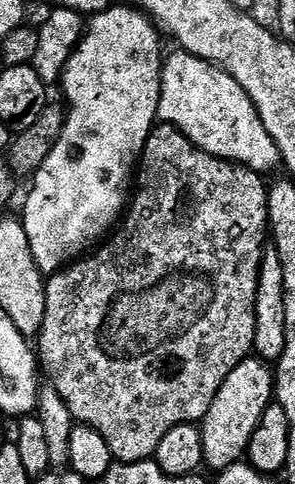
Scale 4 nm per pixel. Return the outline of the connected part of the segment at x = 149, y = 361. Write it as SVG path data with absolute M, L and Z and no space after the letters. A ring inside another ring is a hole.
M155 125L136 167L136 189L129 199L128 209L120 225L93 252L46 278L44 324L42 333L36 338L36 353L41 373L45 381L56 388L68 412L72 412L75 423L94 428L104 438L112 456L119 463L153 459L160 440L164 440L164 435L172 428L185 422L201 423L228 372L232 372L232 368L236 368L236 364L244 361L253 351L258 269L262 267L262 241L267 241L268 238L268 186L262 182L265 182L263 175L238 162L214 158L208 152L202 151L192 140L188 140L188 136L184 136L184 132L180 132L175 126Z

